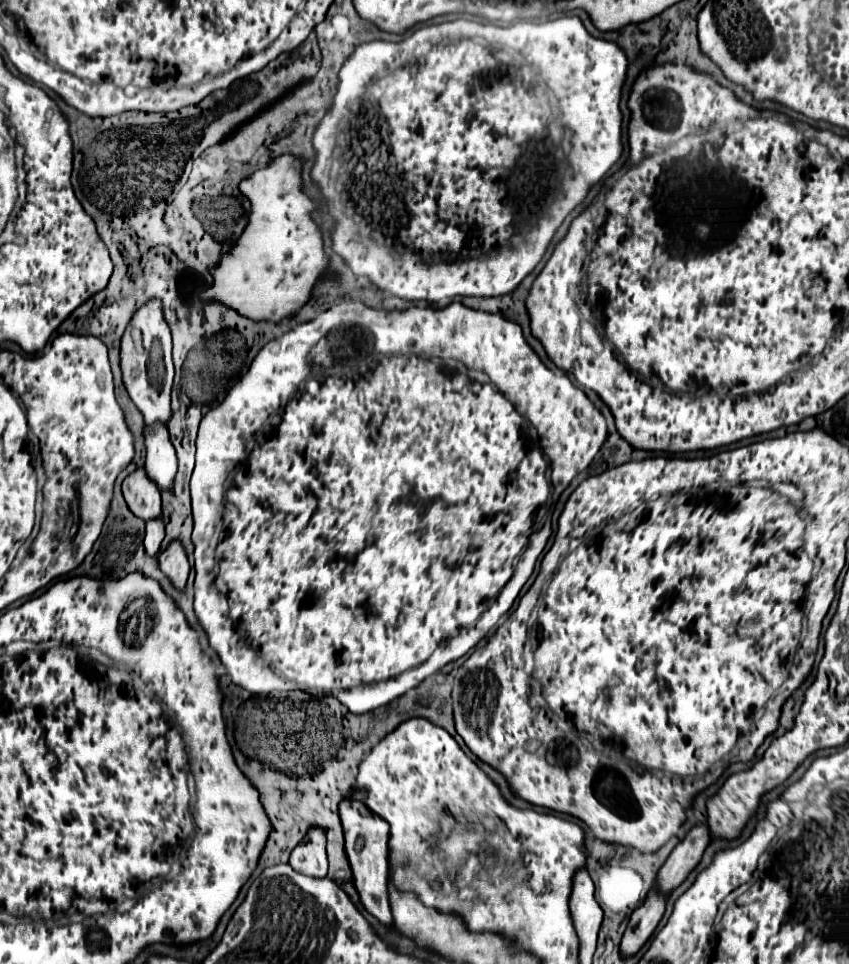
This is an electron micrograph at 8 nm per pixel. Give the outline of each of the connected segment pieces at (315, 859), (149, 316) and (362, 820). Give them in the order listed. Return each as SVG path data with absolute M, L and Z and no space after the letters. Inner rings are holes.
M311 826L305 838L291 852L289 864L309 876L327 876L327 854L325 854L325 830Z
M147 300L129 322L121 338L121 372L123 384L135 402L135 406L145 416L145 424L169 422L171 418L171 384L173 384L173 362L171 362L171 332L163 318L161 300Z
M345 794L345 798L339 804L339 818L341 818L341 826L343 826L343 834L345 834L345 850L347 850L347 858L349 864L353 868L353 878L355 878L355 888L361 896L363 906L367 908L369 914L373 914L377 920L381 920L383 924L391 924L393 916L391 916L391 906L389 906L389 894L387 894L387 880L389 880L389 824L385 824L385 820L381 816L373 816L373 812L369 812L369 808L365 808L365 804L361 804L359 800L353 800L353 794ZM357 838L363 838L363 846L361 850L355 848Z

